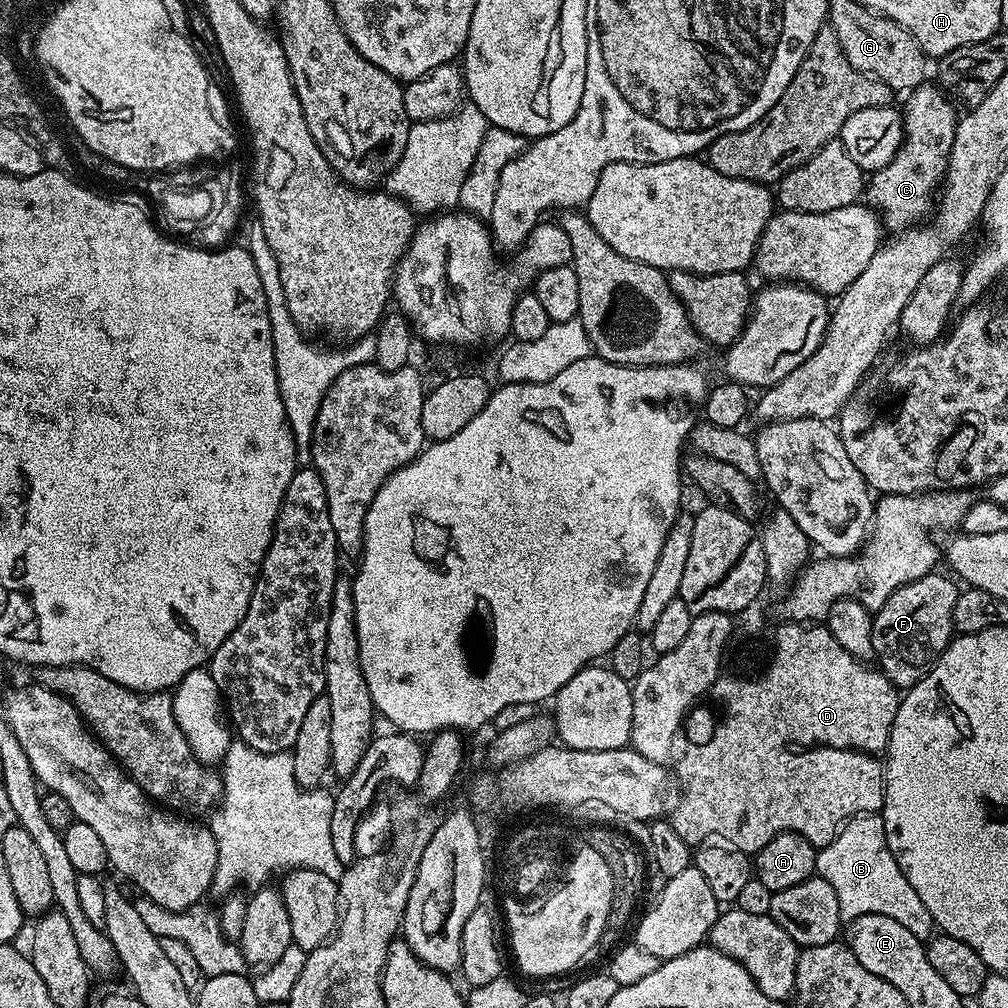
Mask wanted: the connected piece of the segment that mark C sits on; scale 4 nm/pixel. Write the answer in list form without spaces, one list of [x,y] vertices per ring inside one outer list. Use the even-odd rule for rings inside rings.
[[[935,83],[919,84],[907,93],[905,100],[908,101],[902,107],[902,146],[885,168],[871,173],[866,184],[867,203],[876,209],[883,227],[887,231],[889,228],[889,233],[892,234],[899,234],[906,228],[919,225],[933,211],[934,197],[948,170],[958,119],[957,105]]]

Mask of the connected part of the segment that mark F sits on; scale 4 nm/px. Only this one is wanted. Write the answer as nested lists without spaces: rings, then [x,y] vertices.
[[[933,570],[894,590],[894,594],[890,594],[890,598],[886,598],[883,606],[873,615],[874,660],[897,690],[913,688],[935,666],[936,659],[954,639],[952,615],[961,589],[956,588],[957,581],[951,575],[939,576],[938,573]]]

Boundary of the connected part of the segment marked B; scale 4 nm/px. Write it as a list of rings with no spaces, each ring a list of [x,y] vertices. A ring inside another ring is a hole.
[[[862,812],[840,825],[836,837],[816,853],[815,875],[821,876],[834,889],[838,898],[841,921],[847,922],[862,914],[886,914],[914,934],[927,941],[933,935],[934,925],[930,910],[922,906],[922,898],[914,894],[914,886],[906,882],[906,874],[894,862],[890,846],[886,846],[886,826],[883,815]]]

